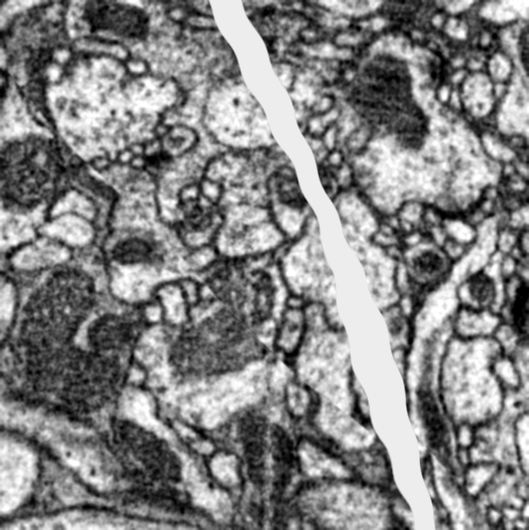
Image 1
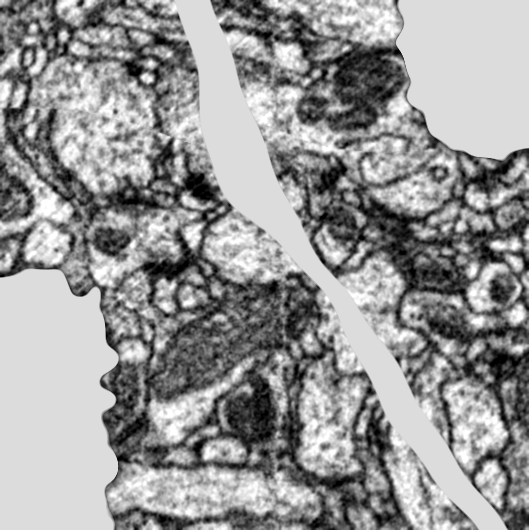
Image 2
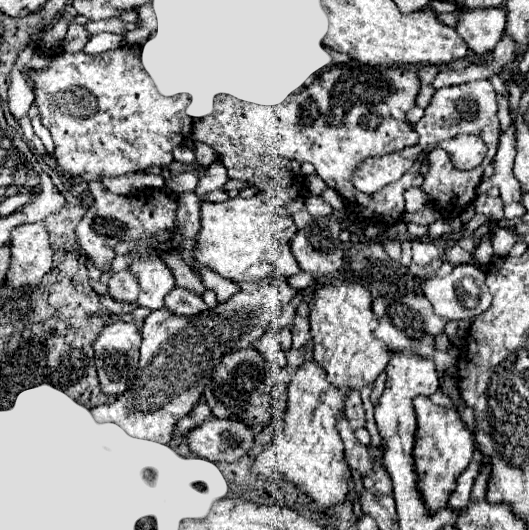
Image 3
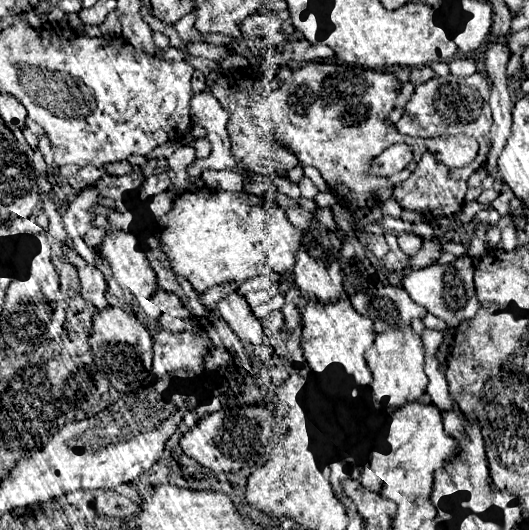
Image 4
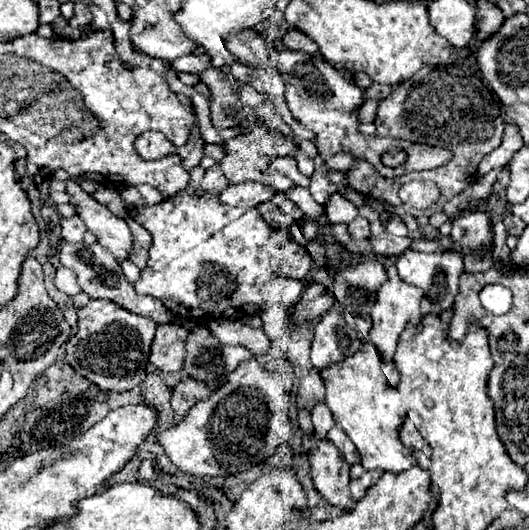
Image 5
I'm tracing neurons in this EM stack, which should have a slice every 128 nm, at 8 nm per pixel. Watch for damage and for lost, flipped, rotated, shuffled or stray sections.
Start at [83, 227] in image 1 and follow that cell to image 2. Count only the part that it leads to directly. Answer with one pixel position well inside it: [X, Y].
[45, 246]

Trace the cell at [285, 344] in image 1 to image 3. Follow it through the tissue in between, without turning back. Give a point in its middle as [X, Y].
[301, 337]

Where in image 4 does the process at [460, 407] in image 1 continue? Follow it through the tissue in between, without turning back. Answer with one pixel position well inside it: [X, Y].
[412, 445]

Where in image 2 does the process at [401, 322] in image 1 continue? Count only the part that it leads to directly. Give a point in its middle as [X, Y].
[327, 409]

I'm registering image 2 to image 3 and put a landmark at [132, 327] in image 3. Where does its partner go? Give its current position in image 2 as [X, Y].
[141, 331]

